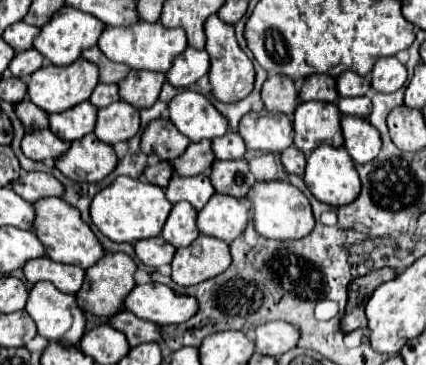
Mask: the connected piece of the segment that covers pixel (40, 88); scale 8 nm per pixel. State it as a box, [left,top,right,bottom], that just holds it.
[28,57,98,113]

